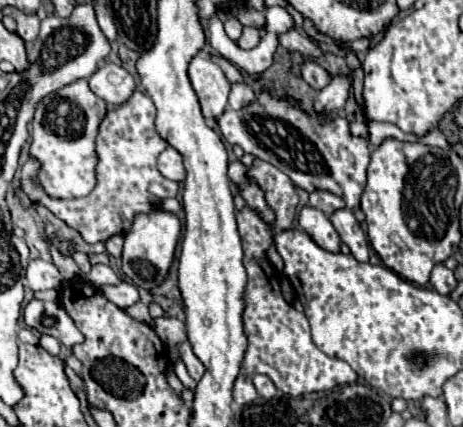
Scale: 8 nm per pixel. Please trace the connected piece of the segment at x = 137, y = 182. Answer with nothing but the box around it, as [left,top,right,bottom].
[21,91,179,243]

